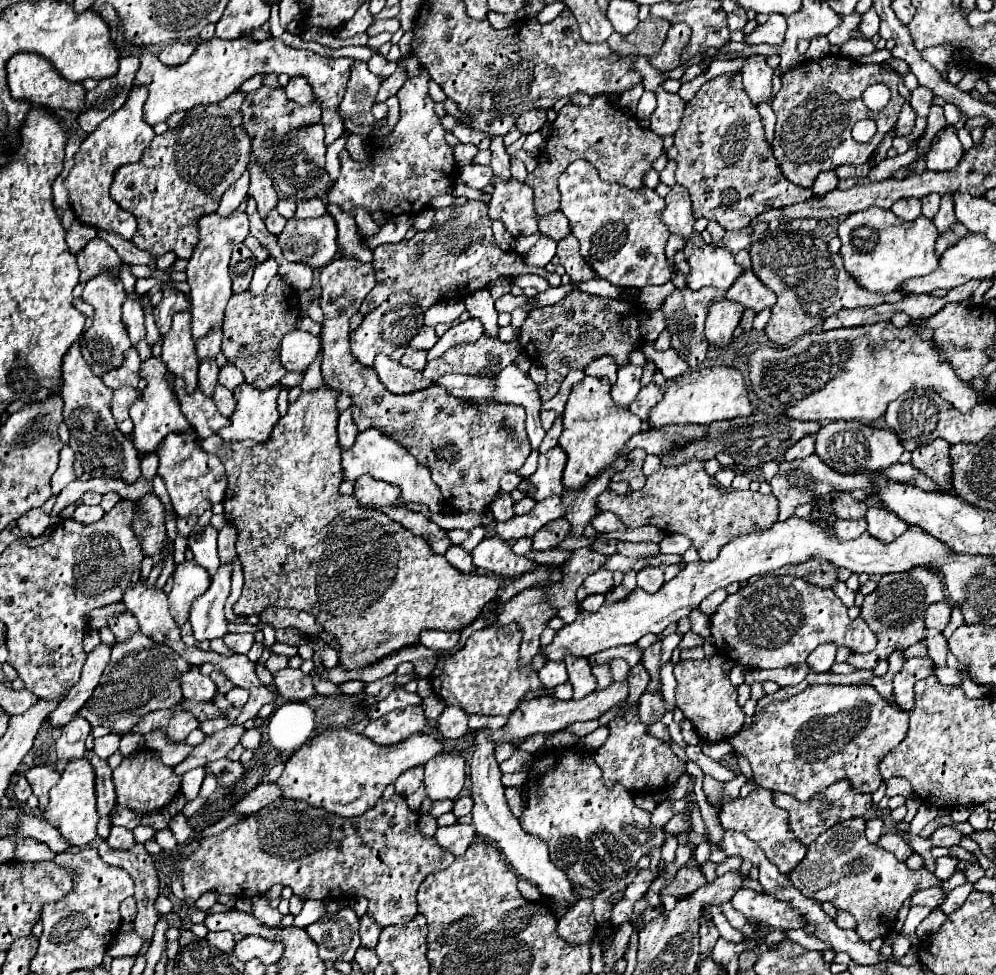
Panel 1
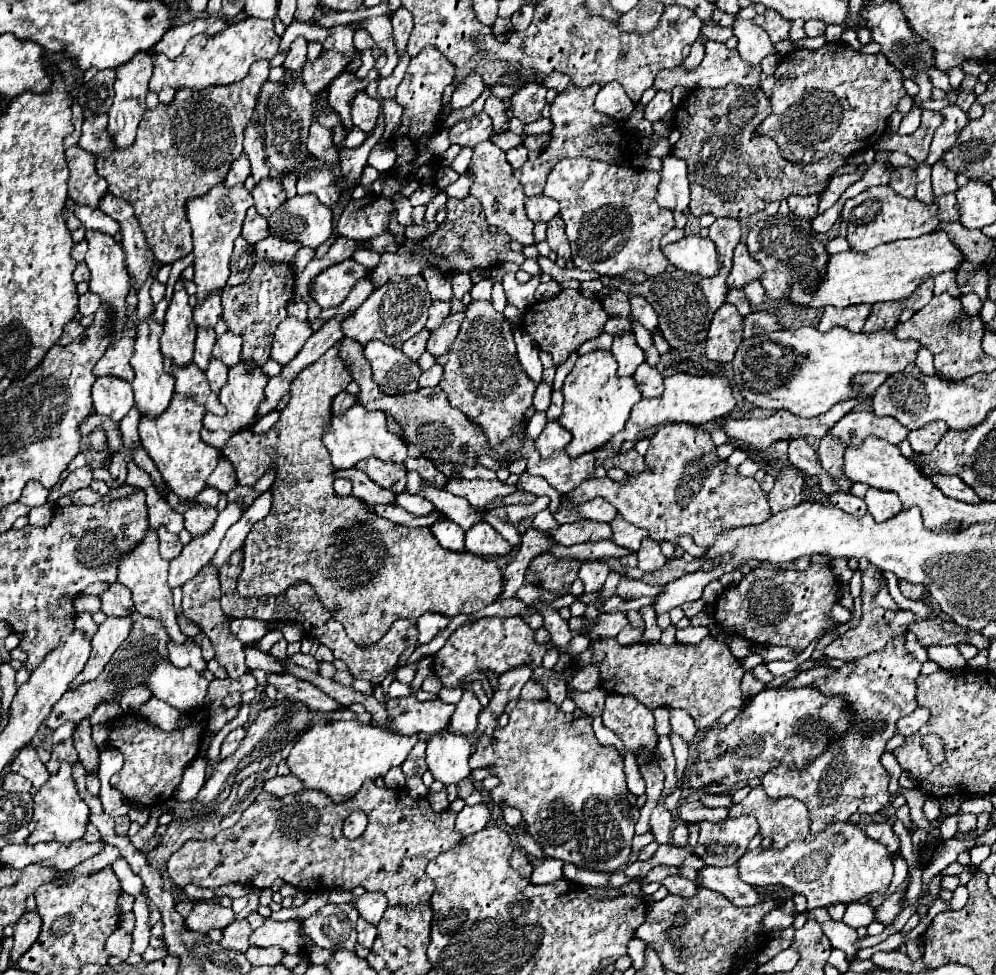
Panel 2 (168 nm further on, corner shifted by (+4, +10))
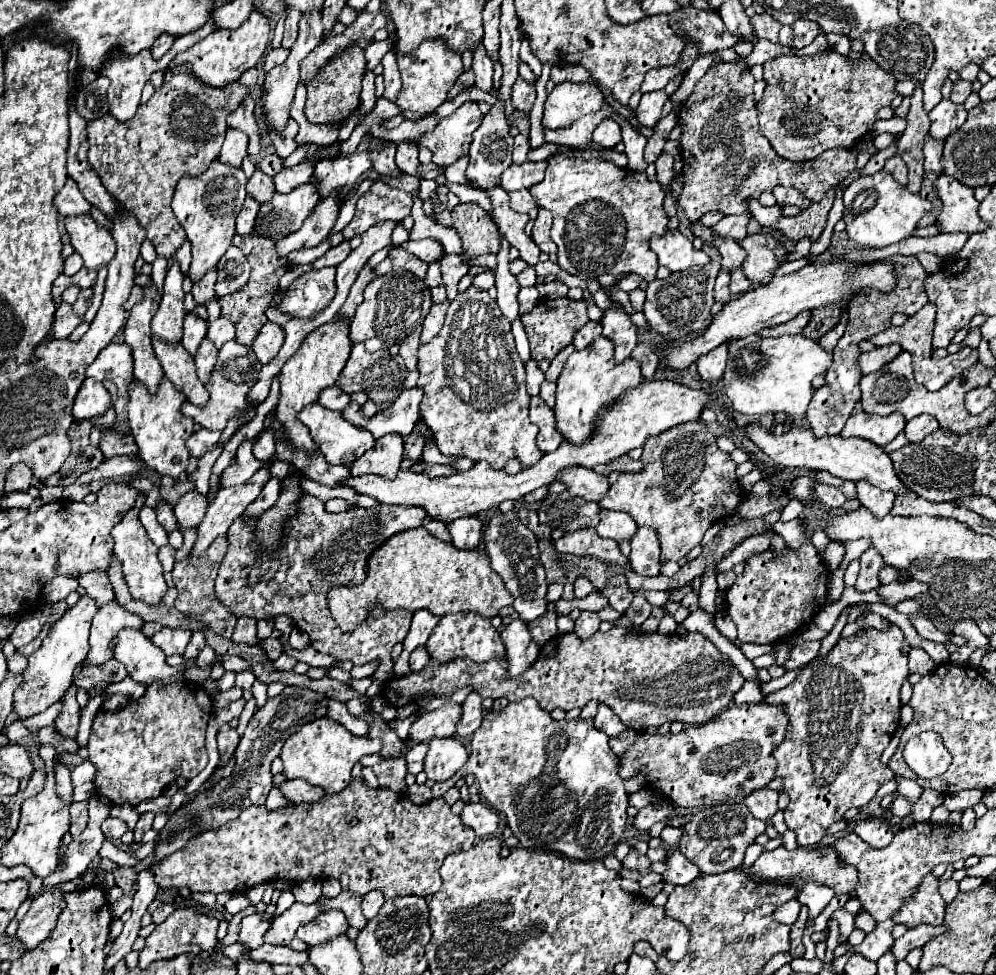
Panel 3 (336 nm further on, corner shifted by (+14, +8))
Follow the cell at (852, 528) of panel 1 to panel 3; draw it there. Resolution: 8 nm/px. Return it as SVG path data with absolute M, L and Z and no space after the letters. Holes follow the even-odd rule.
M816 484L816 496L818 500L828 506L828 508L842 508L842 504L846 502L846 496L834 488L834 486L828 486L828 484Z

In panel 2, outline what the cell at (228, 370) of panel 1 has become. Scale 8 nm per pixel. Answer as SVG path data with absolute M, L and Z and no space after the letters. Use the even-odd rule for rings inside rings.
M226 332L216 340L212 354L220 358L228 368L232 368L240 362L240 350L242 350L242 338L232 332Z

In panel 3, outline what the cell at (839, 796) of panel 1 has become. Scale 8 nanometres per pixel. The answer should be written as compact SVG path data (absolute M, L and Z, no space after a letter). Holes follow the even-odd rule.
M894 624L886 630L868 628L840 638L824 658L812 660L786 688L766 696L768 704L784 708L788 716L786 740L774 750L774 758L778 760L776 776L784 778L784 792L790 796L786 826L796 832L800 846L818 844L826 828L842 820L846 810L866 806L878 788L894 778L894 772L880 762L880 754L900 724L900 688L908 676L908 658L900 652L902 640L904 634Z

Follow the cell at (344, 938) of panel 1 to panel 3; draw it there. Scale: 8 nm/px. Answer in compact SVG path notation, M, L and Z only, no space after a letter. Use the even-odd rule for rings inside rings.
M328 910L324 914L320 914L318 918L314 918L310 924L298 928L296 936L306 944L316 946L316 944L328 942L330 938L336 938L338 934L342 934L346 930L348 930L346 916L342 916L342 912L338 912L338 910Z

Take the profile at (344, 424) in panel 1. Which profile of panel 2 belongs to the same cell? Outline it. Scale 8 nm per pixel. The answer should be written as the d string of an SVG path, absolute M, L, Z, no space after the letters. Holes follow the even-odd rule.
M344 390L344 392L340 392L340 394L334 398L334 402L332 402L332 414L334 414L334 416L340 416L344 410L348 410L348 408L354 406L354 404L356 404L356 398Z

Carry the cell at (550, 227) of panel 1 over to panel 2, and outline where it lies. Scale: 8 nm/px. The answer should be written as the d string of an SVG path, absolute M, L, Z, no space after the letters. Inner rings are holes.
M532 196L526 198L526 214L532 222L550 222L556 218L558 212L558 202L546 196Z

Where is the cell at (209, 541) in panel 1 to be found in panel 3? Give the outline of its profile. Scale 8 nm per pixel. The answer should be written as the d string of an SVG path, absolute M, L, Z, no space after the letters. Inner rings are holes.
M190 490L186 492L174 506L174 514L178 520L180 528L190 528L190 526L198 526L206 514L208 508L208 500L206 496L202 496L198 490Z

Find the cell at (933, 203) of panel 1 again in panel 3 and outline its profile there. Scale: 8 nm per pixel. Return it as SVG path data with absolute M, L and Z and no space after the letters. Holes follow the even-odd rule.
M922 84L916 86L914 94L910 96L910 112L906 116L906 130L898 138L898 156L904 158L908 166L908 190L912 194L920 192L920 184L924 178L924 156L922 156L922 144L930 128L928 114L922 108Z

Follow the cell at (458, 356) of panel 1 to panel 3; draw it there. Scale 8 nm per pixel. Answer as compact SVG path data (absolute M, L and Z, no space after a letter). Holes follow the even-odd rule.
M448 300L444 302L438 302L438 304L432 304L430 308L430 314L426 316L424 320L424 330L422 330L422 342L430 342L440 330L442 330L442 324L444 324L444 316L446 316L446 310L448 310Z

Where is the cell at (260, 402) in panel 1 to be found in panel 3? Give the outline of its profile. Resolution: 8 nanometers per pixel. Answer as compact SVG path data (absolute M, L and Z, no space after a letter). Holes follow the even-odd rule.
M228 340L218 350L218 360L214 364L214 376L210 376L210 380L206 382L206 390L210 392L210 400L206 402L204 408L198 408L198 412L194 412L194 410L188 412L188 402L182 406L182 410L186 414L190 414L196 422L200 422L202 428L224 430L228 420L246 406L246 396L248 396L252 384L256 384L260 368L262 368L262 364L254 356L252 348L246 348L244 344L238 344L238 340Z

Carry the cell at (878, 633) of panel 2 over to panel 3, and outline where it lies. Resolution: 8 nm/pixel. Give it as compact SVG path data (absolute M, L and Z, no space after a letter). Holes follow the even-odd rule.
M802 642L802 644L790 646L788 660L784 662L786 672L788 672L788 670L802 668L802 666L808 664L810 660L814 660L814 658L818 656L818 646L820 646L820 642Z

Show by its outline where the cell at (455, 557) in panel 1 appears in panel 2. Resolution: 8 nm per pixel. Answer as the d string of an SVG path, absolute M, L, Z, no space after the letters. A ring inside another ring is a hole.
M440 520L430 530L432 530L432 534L436 536L436 540L440 542L442 548L448 548L452 552L466 552L464 530L458 524L454 524L450 520Z

